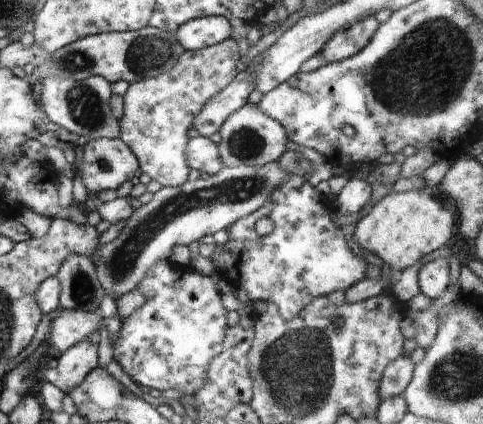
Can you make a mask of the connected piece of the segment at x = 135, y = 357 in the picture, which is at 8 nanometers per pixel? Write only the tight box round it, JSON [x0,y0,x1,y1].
[111,261,227,396]

